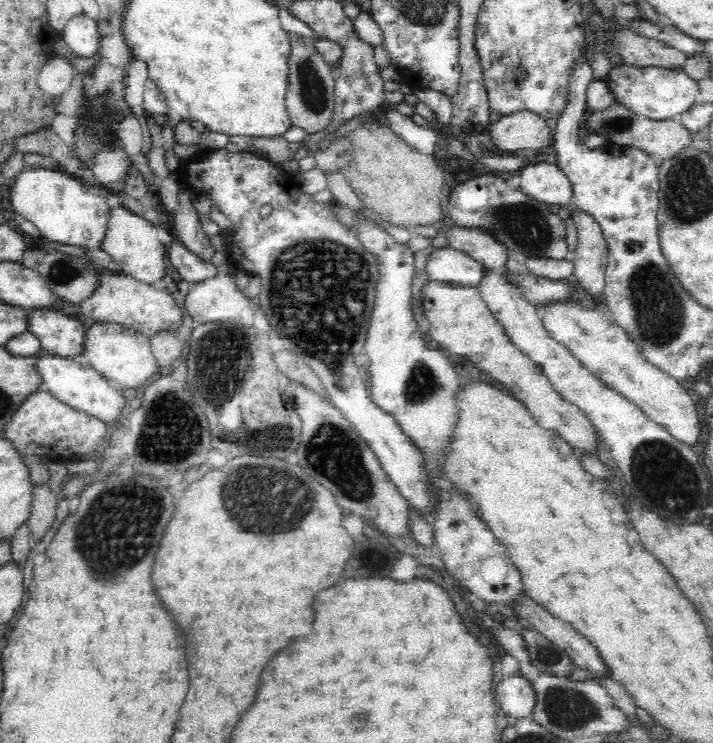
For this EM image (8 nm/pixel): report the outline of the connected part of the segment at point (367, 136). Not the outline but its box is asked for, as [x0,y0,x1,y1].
[340,123,446,228]

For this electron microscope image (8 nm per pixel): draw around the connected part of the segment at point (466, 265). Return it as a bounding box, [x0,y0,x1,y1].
[425,246,488,288]

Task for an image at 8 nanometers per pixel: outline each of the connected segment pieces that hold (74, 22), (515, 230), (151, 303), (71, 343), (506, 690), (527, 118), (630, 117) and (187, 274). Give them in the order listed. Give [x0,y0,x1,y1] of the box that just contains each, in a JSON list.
[[60,13,101,58],[448,176,569,260],[78,272,182,340],[28,310,86,360],[496,673,536,721],[487,109,553,154],[583,102,692,161],[166,239,220,284]]

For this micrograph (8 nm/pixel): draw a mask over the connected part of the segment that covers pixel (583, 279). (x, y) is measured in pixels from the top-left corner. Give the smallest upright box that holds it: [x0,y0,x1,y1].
[571,207,608,298]

